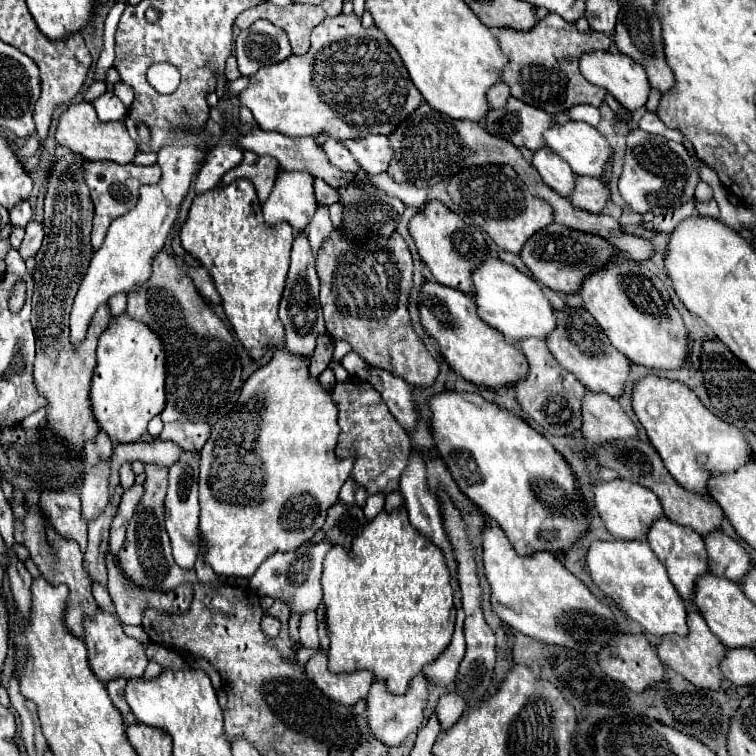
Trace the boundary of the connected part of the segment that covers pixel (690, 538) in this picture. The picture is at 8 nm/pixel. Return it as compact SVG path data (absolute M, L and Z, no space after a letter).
M666 517L662 519L656 519L648 529L646 529L646 543L650 545L652 553L658 557L658 561L666 567L668 571L668 577L672 581L672 585L676 587L676 591L680 593L680 597L684 601L690 601L692 599L692 589L694 589L694 581L708 573L708 557L706 557L706 549L704 549L704 543L702 543L702 537L692 531L690 527L684 527L684 525L678 525Z

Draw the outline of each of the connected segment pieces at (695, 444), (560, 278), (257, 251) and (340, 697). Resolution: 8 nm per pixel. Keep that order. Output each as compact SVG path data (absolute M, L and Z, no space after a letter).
M656 375L638 379L632 389L632 409L670 475L688 491L706 493L708 475L736 471L736 467L752 461L754 457L742 433L712 415L696 393L680 381Z
M552 223L550 227L536 231L524 243L524 247L520 251L520 257L522 257L524 265L532 271L536 281L544 283L552 291L576 293L580 283L582 283L582 279L586 275L590 275L592 271L600 269L610 259L610 255L614 251L616 249L608 241L604 241L604 239L600 239L596 235L588 235L588 233L574 231L574 229L568 229L568 227Z
M236 179L232 185L224 189L212 189L202 195L196 195L186 221L182 223L180 229L180 239L184 251L200 263L200 267L208 269L216 291L222 297L222 309L232 323L236 337L248 351L248 355L254 361L260 361L264 353L270 347L280 347L284 343L284 327L282 321L278 319L278 305L280 305L280 295L284 291L284 283L288 277L288 255L294 243L294 233L288 227L288 223L282 223L274 229L268 229L264 219L262 219L262 209L254 191L254 185L246 179Z
M320 651L318 655L314 655L306 667L304 673L308 675L308 679L312 679L312 683L334 703L344 705L344 707L352 707L356 705L360 699L364 699L368 695L368 689L372 685L372 675L370 671L356 671L356 673L340 673L334 675L328 671L326 663L328 657L322 655L324 651Z

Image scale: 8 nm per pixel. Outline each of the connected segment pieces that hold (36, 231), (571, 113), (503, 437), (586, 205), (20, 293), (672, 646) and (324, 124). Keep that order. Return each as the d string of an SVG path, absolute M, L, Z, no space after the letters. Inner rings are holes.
M30 221L26 225L26 235L24 235L24 241L20 245L20 255L22 259L30 259L36 255L36 251L40 249L40 243L42 243L42 237L44 237L44 231L42 231L42 225L36 223L36 221Z
M578 105L578 107L572 107L566 111L566 115L572 119L572 121L586 121L588 125L596 127L598 121L600 121L600 111L592 105Z
M464 391L434 393L428 399L428 407L432 413L430 421L432 439L442 463L450 471L460 491L472 503L476 503L482 509L482 513L486 513L502 527L508 541L520 555L530 555L534 551L562 553L576 539L582 537L588 523L584 519L584 507L580 505L580 497L576 493L576 479L572 475L572 469L568 467L564 457L524 419L516 417L506 409L500 409L496 403L486 401L480 393L464 393Z
M576 177L574 191L570 193L570 203L578 209L600 213L604 203L610 199L608 187L598 177Z
M18 283L16 287L14 287L14 293L12 293L12 297L10 297L10 307L12 307L12 311L20 311L20 307L22 307L22 303L24 303L24 299L26 299L26 289L24 289L24 285L22 283Z
M698 611L688 613L688 635L680 637L680 635L664 635L656 647L660 661L680 673L682 677L686 677L692 685L696 687L706 687L706 689L718 689L720 681L722 681L722 673L718 669L718 661L724 657L726 647L718 641L718 637L714 637L706 625L706 621L702 619L702 615Z
M354 13L348 17L336 15L324 19L312 31L312 45L306 55L290 55L278 65L262 67L248 79L248 87L238 95L240 107L248 107L264 131L278 131L292 137L312 137L322 131L328 131L338 139L360 139L370 133L390 135L392 129L422 103L422 95L410 81L396 49L376 27L364 29L360 17Z

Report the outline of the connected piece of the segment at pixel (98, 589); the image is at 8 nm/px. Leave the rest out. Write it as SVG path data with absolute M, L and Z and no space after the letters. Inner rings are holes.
M94 583L94 585L92 585L92 591L94 591L94 599L96 599L98 607L100 607L102 611L108 611L110 615L114 615L114 617L116 617L116 609L114 609L114 603L112 603L112 599L110 599L110 595L108 595L106 587L102 587L102 585Z

